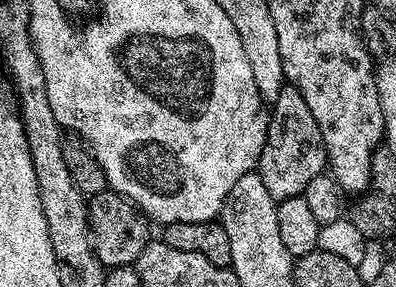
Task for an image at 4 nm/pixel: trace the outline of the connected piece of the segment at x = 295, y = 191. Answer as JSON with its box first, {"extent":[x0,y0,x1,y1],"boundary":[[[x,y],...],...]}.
{"extent":[255,86,327,202],"boundary":[[[282,86],[279,98],[272,100],[268,113],[267,138],[255,171],[263,178],[263,186],[267,186],[267,194],[271,194],[273,200],[280,202],[303,196],[307,182],[322,175],[327,168],[325,143],[323,134],[319,134],[319,122],[315,122],[315,114],[311,114],[307,102],[303,102],[303,94],[291,86]]]}

